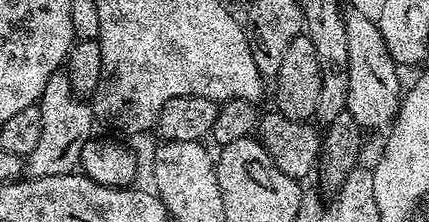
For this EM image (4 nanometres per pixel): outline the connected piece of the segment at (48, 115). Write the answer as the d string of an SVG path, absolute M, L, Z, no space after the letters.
M65 73L53 75L47 81L39 100L43 133L39 133L39 142L27 157L27 171L32 177L55 177L67 175L78 170L81 154L89 139L94 138L93 108L84 98L74 95L69 76Z

